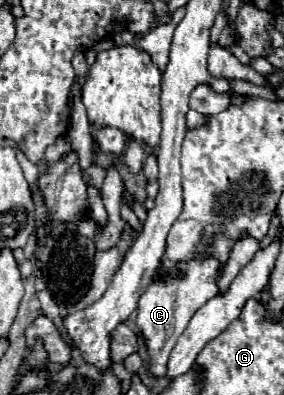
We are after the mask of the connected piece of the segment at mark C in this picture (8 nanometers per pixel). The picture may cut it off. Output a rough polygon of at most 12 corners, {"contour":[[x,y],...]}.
{"contour":[[210,254],[156,268],[136,324],[152,376],[194,312],[216,296],[220,262]]}

